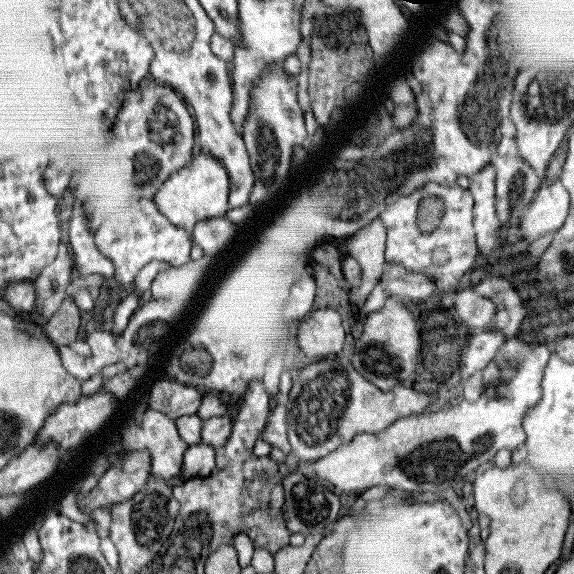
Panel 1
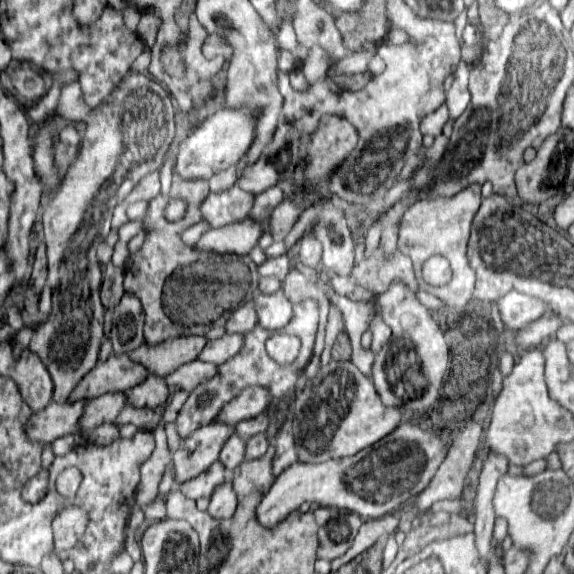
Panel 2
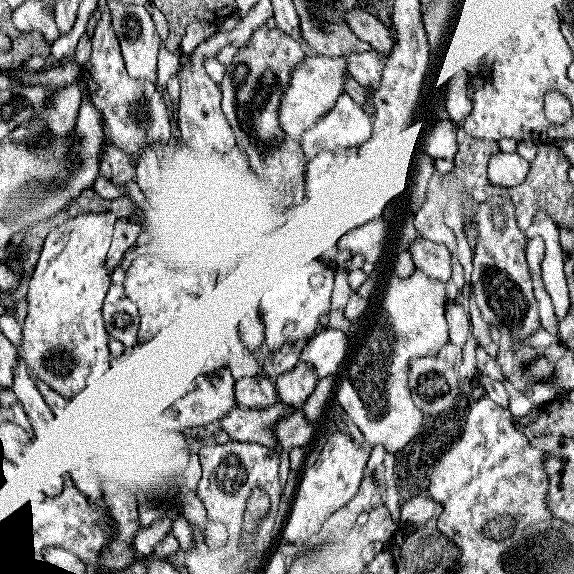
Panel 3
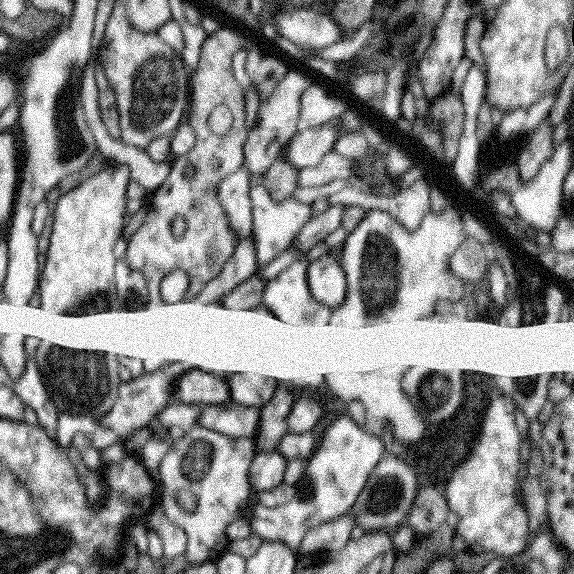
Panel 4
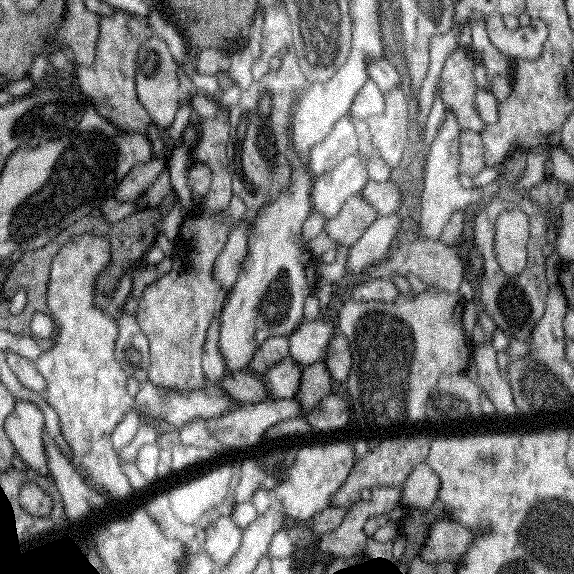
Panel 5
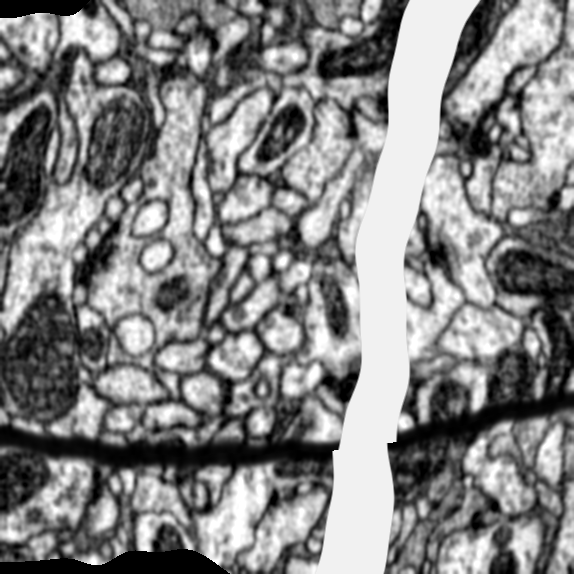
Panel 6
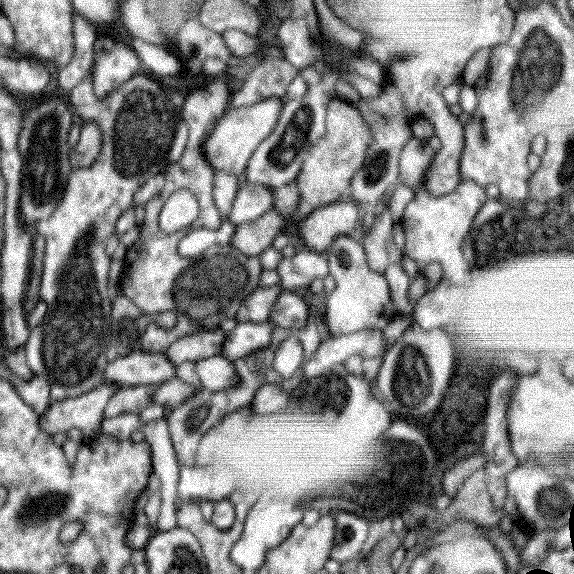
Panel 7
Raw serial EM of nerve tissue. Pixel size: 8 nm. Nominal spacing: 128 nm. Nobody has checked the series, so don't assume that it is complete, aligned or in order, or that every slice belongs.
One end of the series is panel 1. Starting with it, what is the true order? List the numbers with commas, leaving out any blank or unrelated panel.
1, 2, 7, 6, 4, 3, 5

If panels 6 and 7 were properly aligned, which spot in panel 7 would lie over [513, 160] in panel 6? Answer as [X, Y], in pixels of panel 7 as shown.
[490, 137]

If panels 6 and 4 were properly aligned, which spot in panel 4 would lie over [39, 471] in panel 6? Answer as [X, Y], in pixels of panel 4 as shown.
[71, 532]

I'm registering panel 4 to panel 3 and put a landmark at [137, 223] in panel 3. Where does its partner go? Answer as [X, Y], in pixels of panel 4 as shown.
[142, 186]

